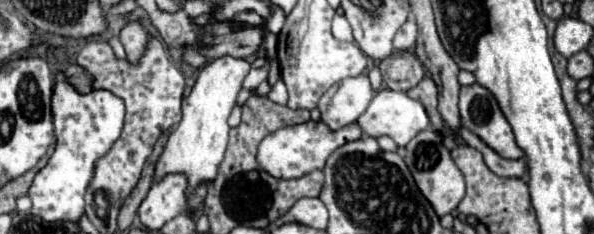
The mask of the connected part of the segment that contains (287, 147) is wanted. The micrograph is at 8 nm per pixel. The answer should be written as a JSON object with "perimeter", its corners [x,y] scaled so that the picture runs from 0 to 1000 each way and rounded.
{"perimeter":[[[520,513],[520,521],[500,530],[500,538],[480,538],[473,556],[449,573],[433,632],[433,692],[456,752],[490,769],[490,761],[513,752],[517,735],[540,726],[557,650],[564,650],[571,624],[577,624],[591,598],[604,598],[604,590],[611,590],[611,564],[601,530],[584,530],[584,547],[571,547],[571,556],[557,564],[557,547],[551,547],[551,530],[544,530],[544,513],[534,513],[534,521]]]}

